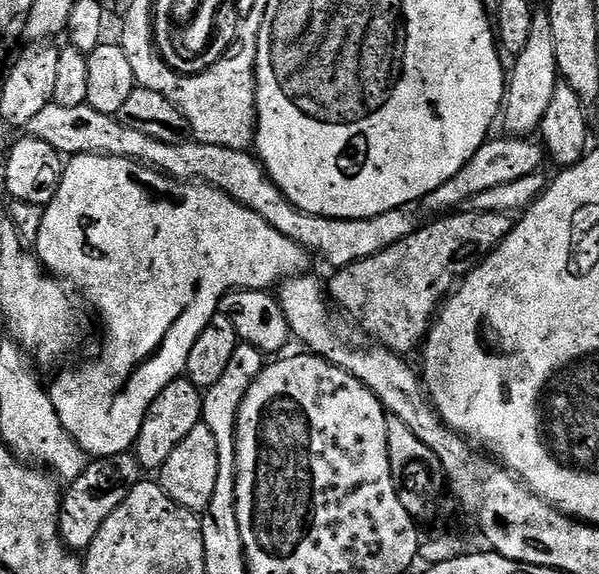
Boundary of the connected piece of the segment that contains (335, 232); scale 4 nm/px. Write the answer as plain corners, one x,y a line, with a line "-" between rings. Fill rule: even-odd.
48,104
46,110
38,110
34,118
30,118
26,129
27,135
54,146
61,157
73,156
113,156
137,160
147,168
162,172
172,180
181,182
199,182
208,184
225,192
230,198
242,206
258,214
278,234
290,238
290,242
298,242
307,248
309,253
321,256
333,269
339,270
378,254
390,246
394,246
402,238
416,231
418,221
411,216
411,211
395,208
386,214
378,214
365,220
335,220
325,216
306,214
298,210
280,190
274,186
264,165
251,151
242,148
227,148
203,144
195,138
189,138
181,144
158,142
158,138
150,138
138,130
130,130
122,126
115,116
107,116
91,108
89,104
82,106
58,106

